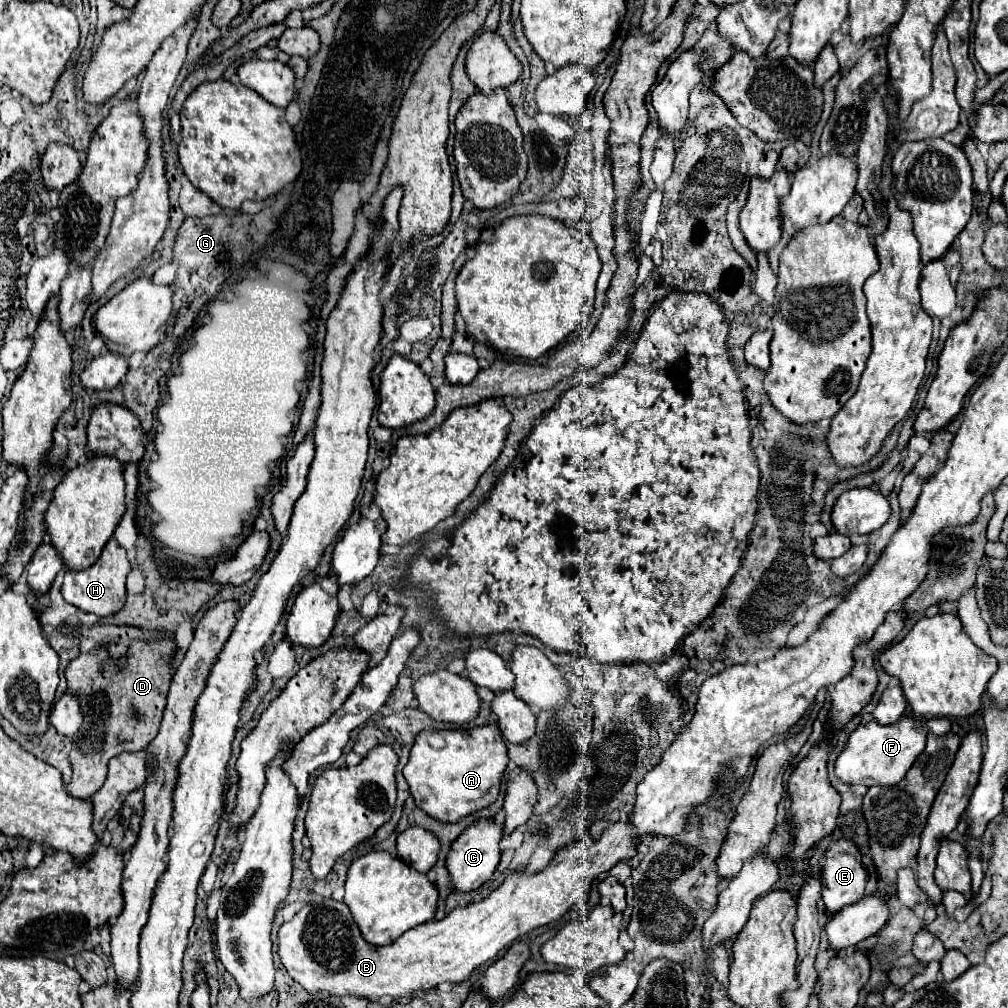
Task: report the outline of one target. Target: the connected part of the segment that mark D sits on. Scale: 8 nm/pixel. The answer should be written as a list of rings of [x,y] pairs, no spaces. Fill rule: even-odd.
[[[160,639],[152,643],[132,641],[128,649],[128,667],[124,671],[118,671],[114,667],[104,647],[92,649],[90,653],[80,655],[68,663],[68,693],[76,695],[84,717],[82,727],[72,737],[74,745],[70,751],[70,763],[74,773],[68,785],[68,793],[72,797],[88,801],[92,793],[102,787],[108,771],[108,761],[112,757],[120,753],[142,751],[156,737],[172,681],[170,659],[174,655],[174,649],[174,639]],[[134,709],[138,711],[138,719],[132,717]]]

